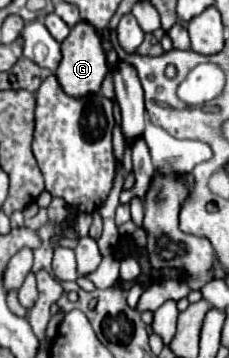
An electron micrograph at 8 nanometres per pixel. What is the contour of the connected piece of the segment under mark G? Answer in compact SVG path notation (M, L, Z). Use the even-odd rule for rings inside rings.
M78 22L70 30L68 38L62 42L62 62L56 70L60 86L64 88L66 94L76 98L86 94L96 94L100 92L100 84L106 74L108 74L108 62L106 62L106 52L98 30L90 22Z

